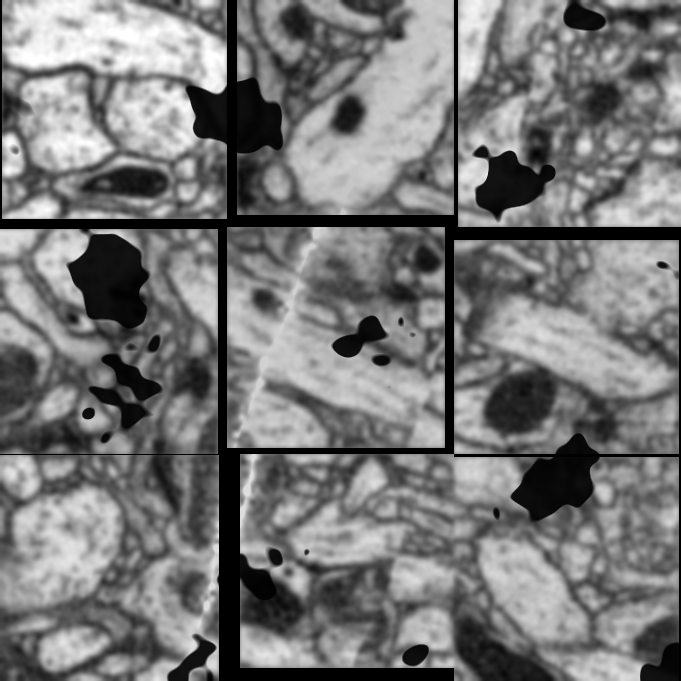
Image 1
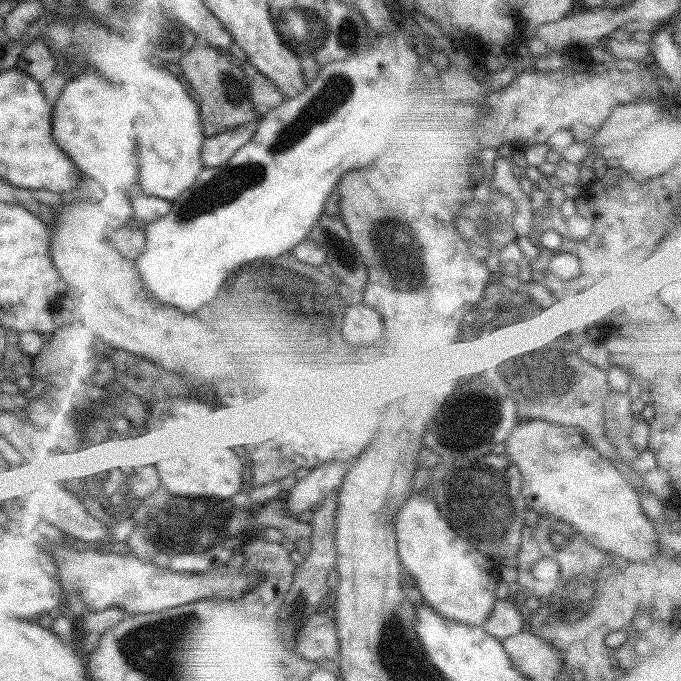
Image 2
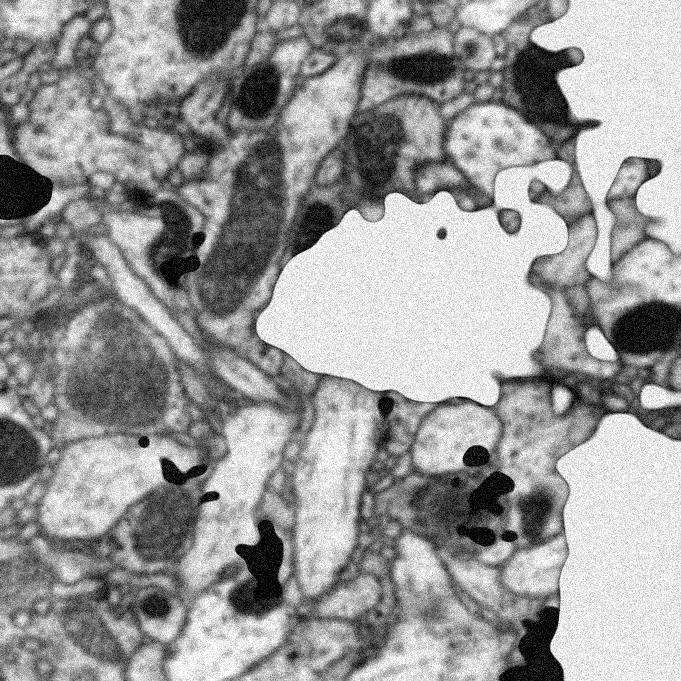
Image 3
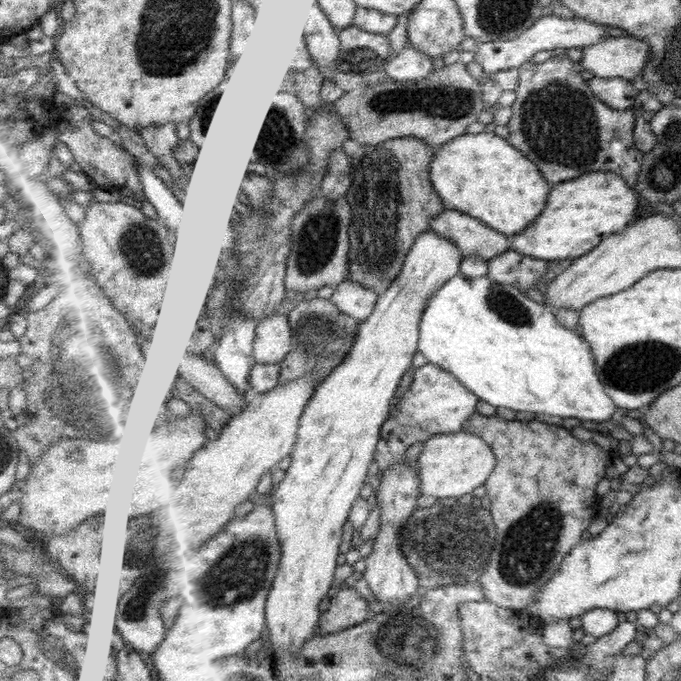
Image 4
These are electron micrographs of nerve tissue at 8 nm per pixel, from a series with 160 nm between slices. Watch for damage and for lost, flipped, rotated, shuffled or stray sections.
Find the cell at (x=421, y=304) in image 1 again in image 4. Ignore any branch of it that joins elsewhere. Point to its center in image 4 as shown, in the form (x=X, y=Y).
(x=274, y=342)

